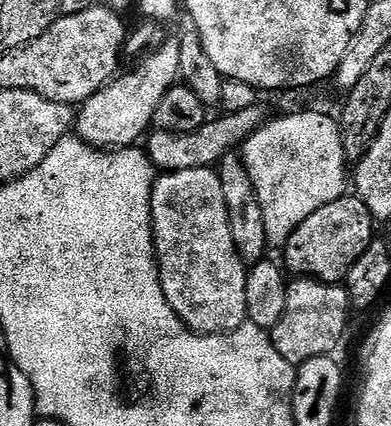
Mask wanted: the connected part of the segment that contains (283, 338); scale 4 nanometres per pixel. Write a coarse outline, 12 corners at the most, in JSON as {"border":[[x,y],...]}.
{"border":[[296,276],[269,331],[292,367],[332,356],[347,333],[342,284]]}

